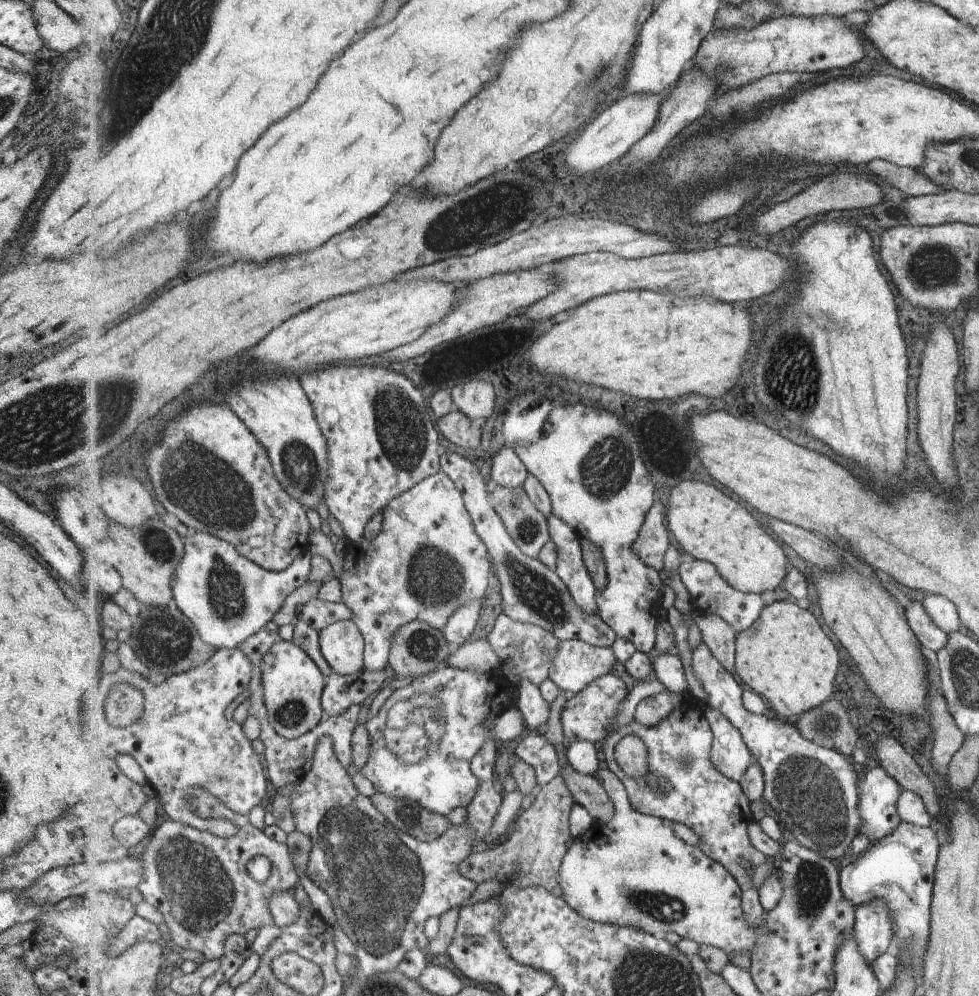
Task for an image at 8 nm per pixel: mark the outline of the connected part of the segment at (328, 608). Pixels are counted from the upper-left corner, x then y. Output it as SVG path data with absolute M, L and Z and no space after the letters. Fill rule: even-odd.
M313 597L303 605L300 619L318 632L342 620L349 620L353 616L343 602L332 603Z

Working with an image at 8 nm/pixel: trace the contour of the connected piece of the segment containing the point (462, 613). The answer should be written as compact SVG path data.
M471 601L470 604L463 605L462 609L456 610L447 626L441 628L448 643L452 647L464 645L469 642L474 633L475 626L481 618L481 601Z

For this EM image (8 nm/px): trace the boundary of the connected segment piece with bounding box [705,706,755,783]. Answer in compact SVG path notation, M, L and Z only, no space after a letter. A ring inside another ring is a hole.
M706 706L706 717L714 731L712 761L729 778L742 782L747 769L755 764L755 756L744 741L740 731L715 707Z

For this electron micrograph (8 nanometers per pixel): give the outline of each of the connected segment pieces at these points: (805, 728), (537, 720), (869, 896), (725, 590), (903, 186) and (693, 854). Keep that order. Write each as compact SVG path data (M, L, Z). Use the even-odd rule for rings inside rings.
M837 697L804 712L795 725L806 739L844 755L853 754L853 750L859 747L855 724Z
M521 679L516 687L518 691L517 707L522 712L529 731L538 731L549 722L549 702L543 698L539 685L532 680Z
M902 821L891 834L888 834L881 841L873 844L871 849L860 855L853 863L849 863L841 870L840 886L844 897L855 907L874 901L875 897L884 898L891 909L891 916L895 924L899 957L901 962L911 965L915 970L918 979L924 968L926 952L930 946L931 934L931 901L934 886L935 866L940 846L937 845L937 838L930 827L922 827L915 823Z
M694 558L691 562L683 563L679 572L684 586L692 596L694 608L701 613L718 614L730 622L738 634L750 629L751 625L761 616L763 606L765 606L763 598L757 593L744 593L731 586L731 583L719 574L718 568L712 562Z
M873 159L867 170L909 197L937 194L941 191L929 177L911 167L902 167L885 159Z
M601 766L597 776L613 796L617 813L607 824L595 820L591 829L569 843L567 854L559 868L559 887L565 902L583 918L592 921L643 929L660 938L664 938L669 932L675 932L682 939L691 939L699 944L723 949L729 957L732 954L748 952L752 958L755 948L766 938L768 920L763 918L760 925L752 925L747 920L742 901L744 892L735 875L723 863L711 858L701 847L690 846L685 840L681 840L671 828L669 820L635 810L623 782L606 766ZM657 852L671 856L673 864L641 862L643 857L647 859L647 856L657 856Z

